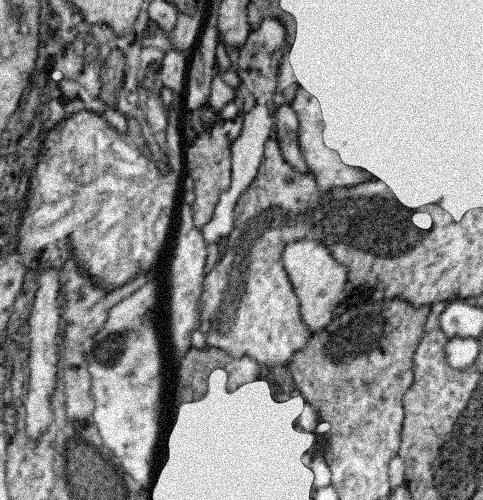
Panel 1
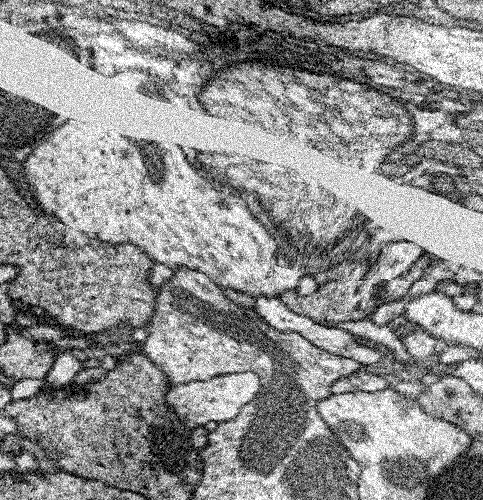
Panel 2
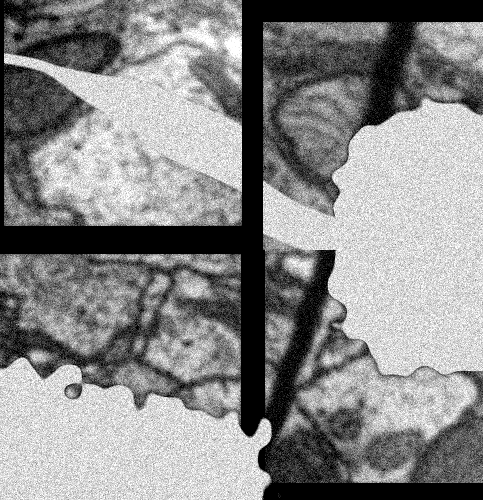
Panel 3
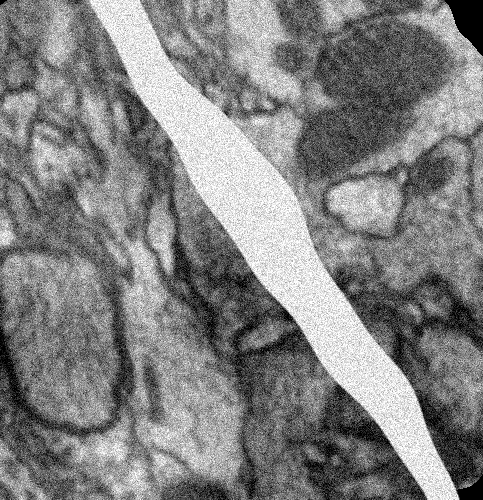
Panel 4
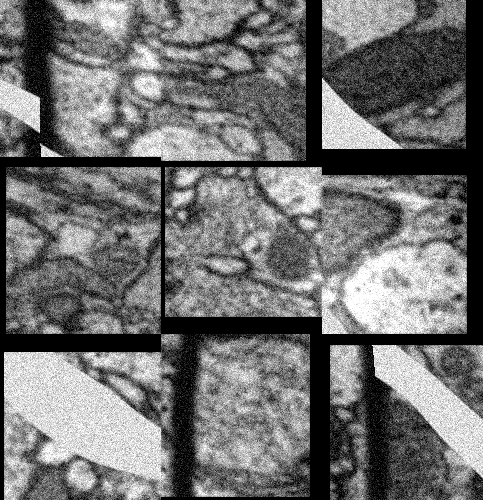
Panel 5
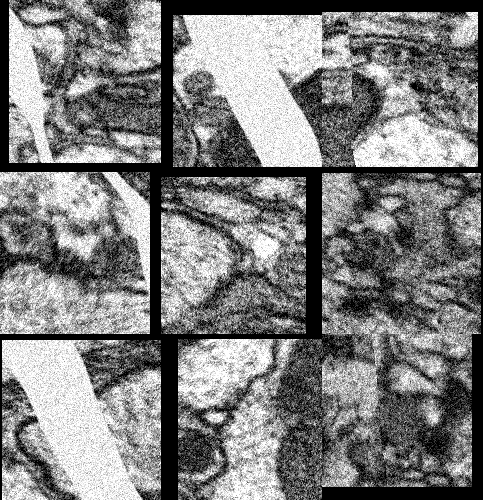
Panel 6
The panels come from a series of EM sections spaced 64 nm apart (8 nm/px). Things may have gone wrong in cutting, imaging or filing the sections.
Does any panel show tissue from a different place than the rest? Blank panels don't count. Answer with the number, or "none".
none

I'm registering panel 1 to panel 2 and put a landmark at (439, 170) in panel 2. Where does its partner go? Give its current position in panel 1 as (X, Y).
(130, 94)

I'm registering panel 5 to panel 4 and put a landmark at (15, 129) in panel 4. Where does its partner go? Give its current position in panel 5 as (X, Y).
(278, 0)

